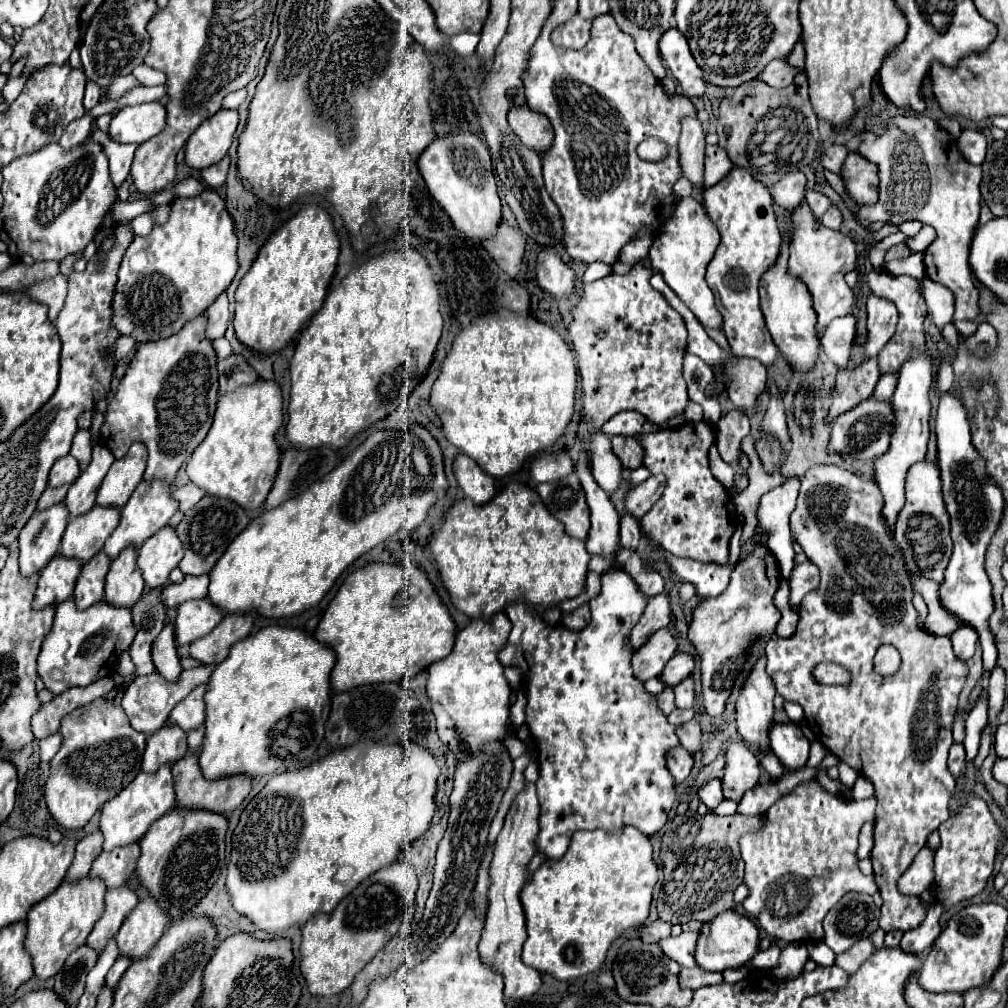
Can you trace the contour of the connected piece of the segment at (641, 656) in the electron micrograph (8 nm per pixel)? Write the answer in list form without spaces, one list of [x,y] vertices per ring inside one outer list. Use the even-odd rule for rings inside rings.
[[[669,627],[659,629],[651,639],[633,655],[633,673],[641,681],[657,677],[667,661],[677,653],[677,639]]]

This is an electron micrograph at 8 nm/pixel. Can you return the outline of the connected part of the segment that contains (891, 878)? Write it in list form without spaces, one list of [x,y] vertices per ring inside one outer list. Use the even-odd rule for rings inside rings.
[[[813,465],[801,479],[797,507],[791,515],[791,531],[809,561],[819,567],[821,585],[801,603],[797,633],[789,639],[769,639],[767,673],[785,701],[803,707],[809,729],[817,737],[825,737],[819,741],[873,783],[879,799],[875,847],[871,851],[875,883],[883,897],[879,925],[883,931],[915,929],[925,919],[925,911],[917,897],[905,897],[897,891],[897,879],[925,847],[929,833],[947,821],[951,813],[949,803],[955,795],[955,777],[947,769],[947,755],[953,745],[951,729],[957,715],[959,693],[967,677],[967,665],[955,657],[949,637],[933,635],[917,625],[917,609],[913,605],[915,589],[905,569],[903,555],[883,521],[883,497],[875,481],[861,479],[857,473],[839,465]],[[883,643],[895,645],[901,653],[903,663],[897,675],[881,677],[873,669],[873,657]],[[821,661],[843,665],[851,675],[849,685],[817,683],[813,669]]]

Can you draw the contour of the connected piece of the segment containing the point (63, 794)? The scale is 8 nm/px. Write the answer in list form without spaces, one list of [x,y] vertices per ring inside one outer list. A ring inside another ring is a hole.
[[[113,689],[101,699],[75,709],[61,721],[61,749],[51,759],[51,773],[45,785],[45,803],[57,825],[81,829],[95,811],[123,791],[141,771],[145,733],[131,729],[121,707],[123,689]]]

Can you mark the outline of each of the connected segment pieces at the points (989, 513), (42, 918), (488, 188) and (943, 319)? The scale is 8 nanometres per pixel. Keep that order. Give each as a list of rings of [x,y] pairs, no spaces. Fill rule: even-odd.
[[[951,391],[943,393],[939,399],[935,417],[937,433],[937,465],[941,471],[941,495],[945,509],[951,519],[951,537],[953,537],[953,555],[945,569],[945,579],[941,583],[941,603],[945,609],[955,613],[961,621],[977,629],[979,641],[983,647],[983,669],[991,671],[997,665],[997,647],[993,635],[987,629],[987,619],[993,613],[993,589],[983,569],[987,545],[991,543],[993,533],[999,529],[1005,501],[999,487],[987,475],[983,455],[975,449],[971,441],[971,425],[967,409],[959,397]],[[939,417],[939,421],[937,421]]]
[[[83,877],[79,881],[63,881],[55,893],[47,895],[43,901],[35,903],[27,915],[27,939],[25,947],[33,957],[35,975],[39,979],[53,977],[79,945],[89,937],[95,921],[103,913],[103,895],[107,887],[99,877]]]
[[[467,131],[435,137],[419,159],[419,171],[429,187],[431,197],[445,209],[459,233],[473,235],[477,243],[487,241],[487,237],[495,237],[495,229],[503,221],[501,199],[497,193],[497,181],[493,177],[489,149],[477,135]]]
[[[925,279],[921,285],[923,297],[929,307],[929,315],[933,317],[933,323],[941,329],[949,321],[953,321],[953,293],[931,279]]]

